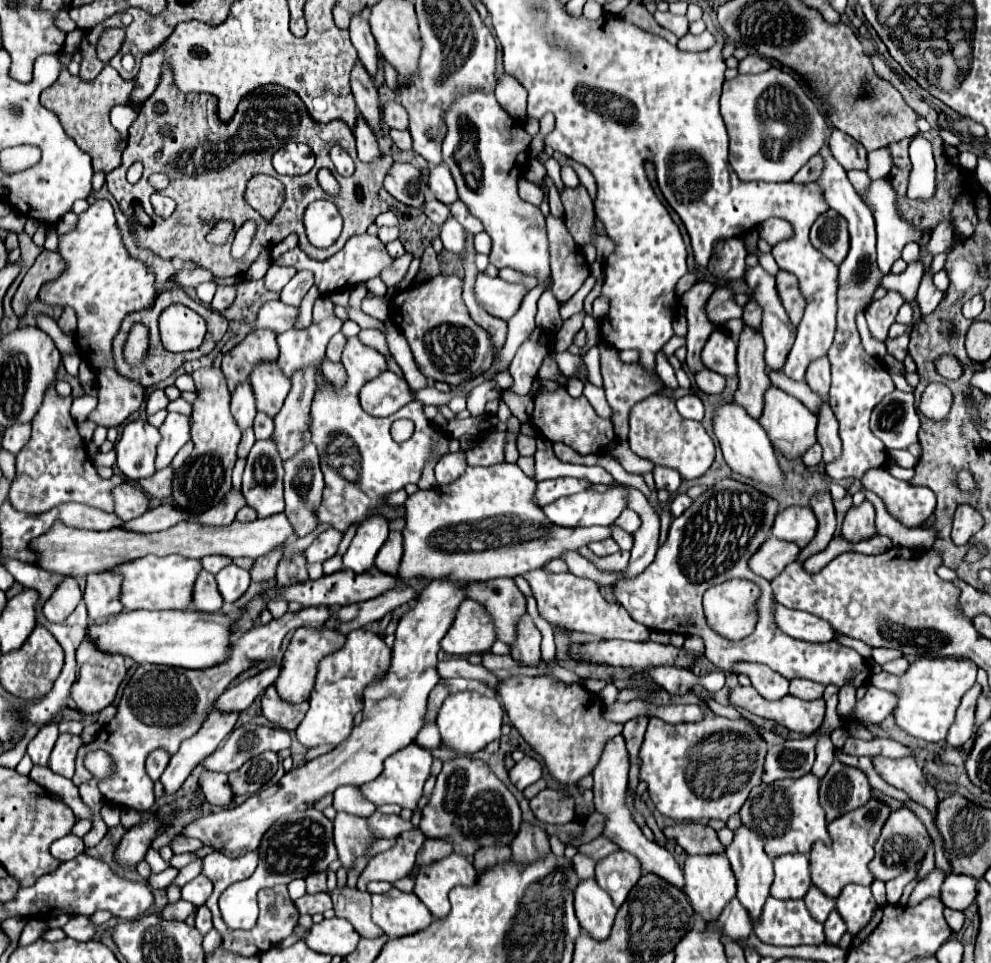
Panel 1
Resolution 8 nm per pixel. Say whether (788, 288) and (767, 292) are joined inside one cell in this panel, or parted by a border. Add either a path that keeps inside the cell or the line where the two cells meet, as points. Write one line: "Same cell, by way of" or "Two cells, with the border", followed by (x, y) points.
Two cells, with the border (776, 276), (777, 290), (779, 291), (781, 302), (791, 322), (796, 325)

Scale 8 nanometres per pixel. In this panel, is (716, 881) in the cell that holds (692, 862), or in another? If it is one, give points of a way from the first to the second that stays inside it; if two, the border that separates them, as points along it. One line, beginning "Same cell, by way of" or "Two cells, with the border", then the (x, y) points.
Same cell, by way of (699, 877)

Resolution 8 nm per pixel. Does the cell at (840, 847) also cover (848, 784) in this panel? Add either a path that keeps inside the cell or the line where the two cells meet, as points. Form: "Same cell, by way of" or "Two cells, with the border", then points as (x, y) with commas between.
Two cells, with the border (828, 823), (840, 815), (864, 806), (872, 798), (872, 795)

